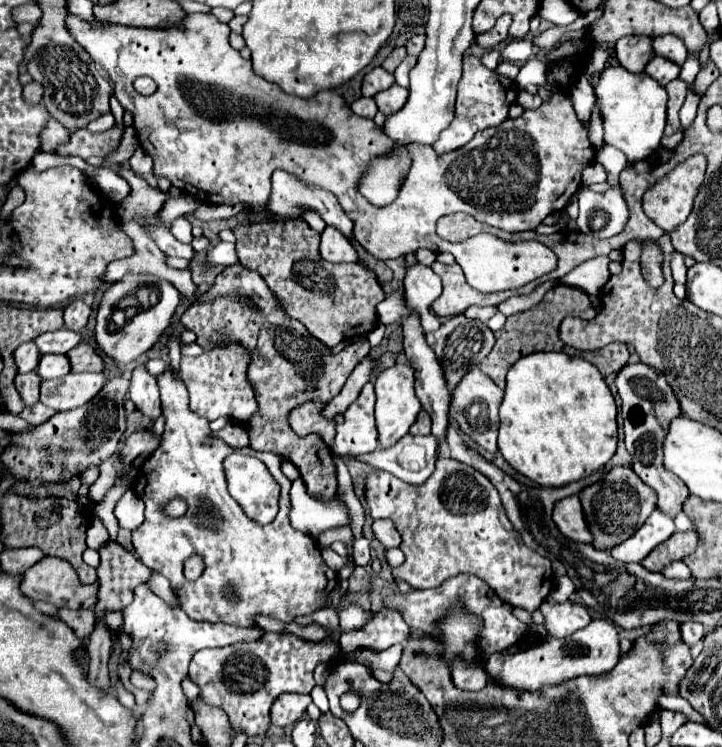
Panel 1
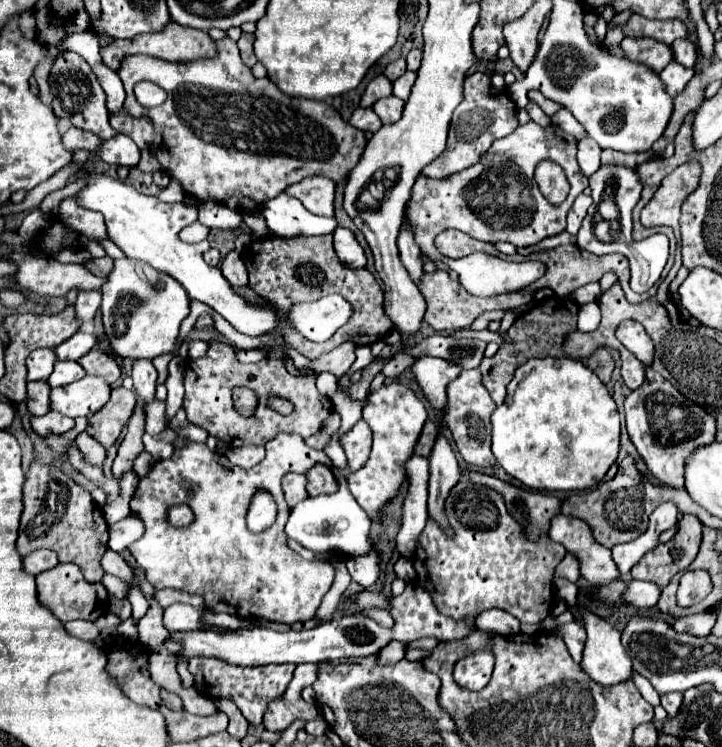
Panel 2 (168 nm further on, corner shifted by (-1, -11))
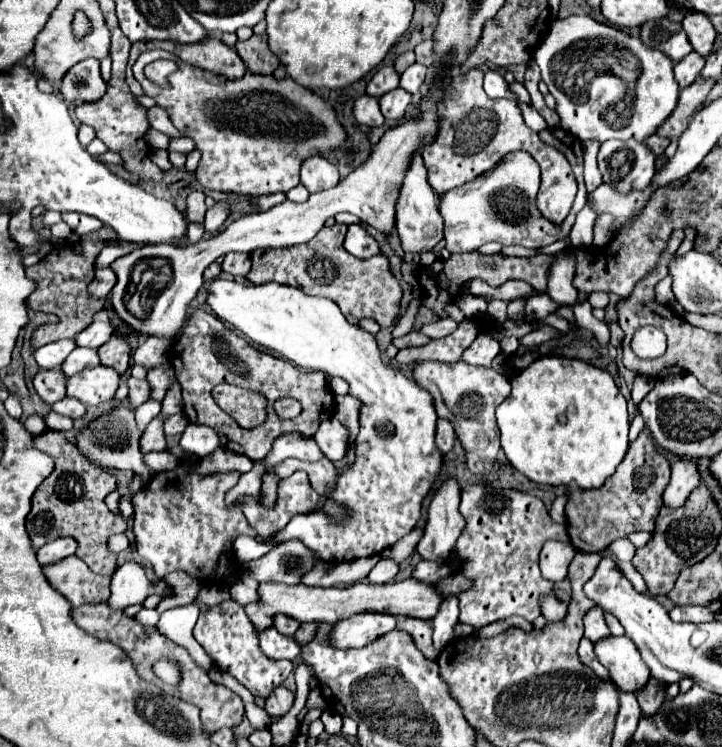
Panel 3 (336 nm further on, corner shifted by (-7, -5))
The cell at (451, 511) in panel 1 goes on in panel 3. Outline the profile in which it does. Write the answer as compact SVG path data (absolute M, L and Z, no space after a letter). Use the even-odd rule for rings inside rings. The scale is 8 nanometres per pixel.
M470 485L461 492L459 510L466 521L456 549L450 557L450 567L476 577L468 593L460 593L460 621L476 629L520 615L534 623L540 617L538 597L554 587L538 569L538 555L548 539L568 543L564 525L554 523L538 497L516 489L494 489L488 485Z

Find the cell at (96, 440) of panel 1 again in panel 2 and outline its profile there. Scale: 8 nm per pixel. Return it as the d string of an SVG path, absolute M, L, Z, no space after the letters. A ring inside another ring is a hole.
M124 387L112 389L110 403L106 403L106 407L96 411L88 419L86 433L94 437L104 449L112 447L120 437L122 429L126 427L126 423L130 421L134 407L136 407L134 391L124 391Z

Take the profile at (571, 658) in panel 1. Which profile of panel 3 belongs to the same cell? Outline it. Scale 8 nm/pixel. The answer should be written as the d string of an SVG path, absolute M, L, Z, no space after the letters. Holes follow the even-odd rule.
M608 637L594 645L598 661L610 671L618 689L636 693L650 677L636 645L628 637Z

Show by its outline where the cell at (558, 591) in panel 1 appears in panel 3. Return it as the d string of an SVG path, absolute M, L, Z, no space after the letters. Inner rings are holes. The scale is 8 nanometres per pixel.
M553 589L549 594L540 597L540 611L548 623L554 623L554 621L562 621L566 617L568 605L557 599Z

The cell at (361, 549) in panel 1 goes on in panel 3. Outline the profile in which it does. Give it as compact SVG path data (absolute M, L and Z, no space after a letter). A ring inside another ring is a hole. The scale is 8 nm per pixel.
M380 559L368 575L370 583L390 583L398 573L398 563L392 559Z

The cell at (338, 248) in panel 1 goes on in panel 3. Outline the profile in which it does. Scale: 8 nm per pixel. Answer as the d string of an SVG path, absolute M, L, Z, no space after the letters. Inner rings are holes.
M350 225L348 227L344 247L346 247L348 253L352 253L358 259L368 259L368 257L374 257L374 255L380 253L378 243L374 241L374 237L370 237L366 233L366 229L360 227L360 225Z

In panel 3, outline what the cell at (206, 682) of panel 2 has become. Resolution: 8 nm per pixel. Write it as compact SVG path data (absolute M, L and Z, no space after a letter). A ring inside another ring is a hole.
M226 599L214 607L208 607L206 613L200 615L194 627L196 641L204 647L204 651L212 657L212 661L222 669L234 675L254 697L266 699L268 693L282 685L282 681L292 673L294 665L290 661L272 661L261 651L258 639L258 630L252 621L246 617L242 605L234 599Z

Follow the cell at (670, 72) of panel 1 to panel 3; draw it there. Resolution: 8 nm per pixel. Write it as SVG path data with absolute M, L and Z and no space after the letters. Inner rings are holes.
M692 51L688 57L684 57L682 61L678 61L674 65L674 73L676 73L676 81L678 81L680 89L684 89L696 81L704 63L706 63L706 59L702 55L698 55L696 51Z

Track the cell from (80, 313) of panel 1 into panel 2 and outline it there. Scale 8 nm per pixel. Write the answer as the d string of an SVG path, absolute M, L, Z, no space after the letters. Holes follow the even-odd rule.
M82 291L78 293L78 299L76 299L76 317L82 321L82 323L90 323L100 307L100 291Z

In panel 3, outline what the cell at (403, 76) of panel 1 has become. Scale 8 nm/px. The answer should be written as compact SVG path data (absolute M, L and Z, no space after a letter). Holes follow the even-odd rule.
M414 63L414 65L410 65L410 67L400 75L400 87L406 89L408 93L416 95L416 93L420 91L420 87L424 85L426 75L428 75L428 69L426 69L424 65Z

